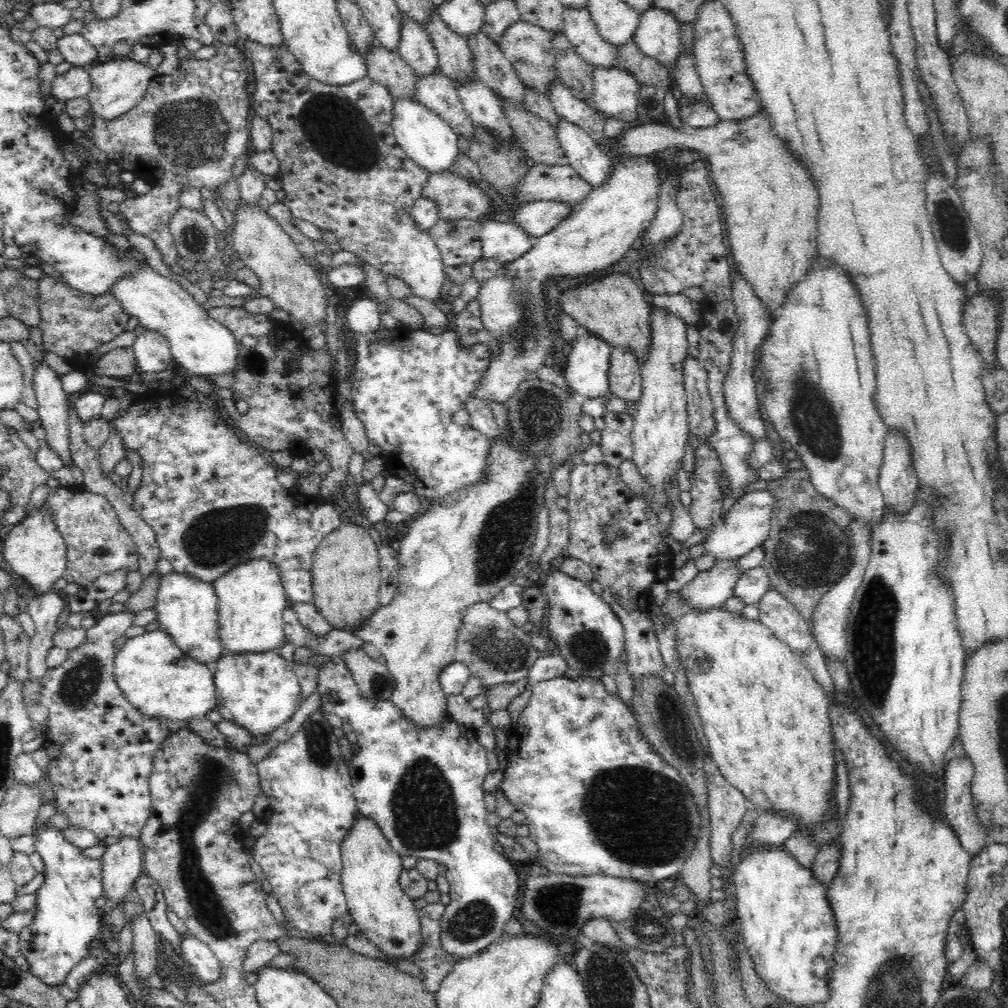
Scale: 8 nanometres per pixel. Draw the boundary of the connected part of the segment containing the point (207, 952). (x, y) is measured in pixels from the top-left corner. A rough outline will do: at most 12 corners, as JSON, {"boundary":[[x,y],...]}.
{"boundary":[[187,930],[180,935],[183,963],[196,980],[220,980],[220,962]]}

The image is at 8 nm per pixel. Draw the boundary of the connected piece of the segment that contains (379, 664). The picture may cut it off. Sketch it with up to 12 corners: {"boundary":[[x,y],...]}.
{"boundary":[[363,649],[342,658],[360,695],[390,699],[396,682],[382,660]]}

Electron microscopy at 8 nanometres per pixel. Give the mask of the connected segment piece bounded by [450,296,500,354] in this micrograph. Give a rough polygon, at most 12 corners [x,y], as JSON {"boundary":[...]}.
{"boundary":[[474,296],[451,318],[459,345],[482,344],[490,354],[499,342],[484,328],[481,308]]}

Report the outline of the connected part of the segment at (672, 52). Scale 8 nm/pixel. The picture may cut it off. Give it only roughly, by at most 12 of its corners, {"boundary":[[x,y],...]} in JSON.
{"boundary":[[656,6],[644,10],[633,39],[671,70],[683,48],[681,23]]}

